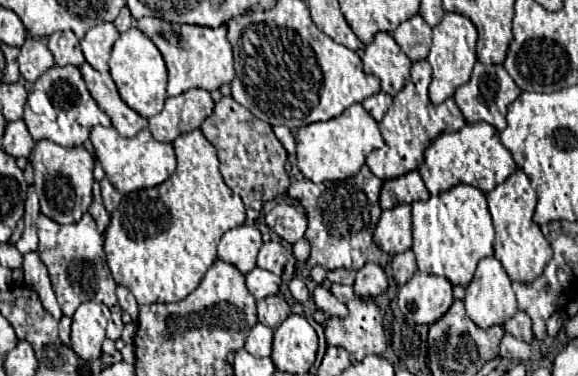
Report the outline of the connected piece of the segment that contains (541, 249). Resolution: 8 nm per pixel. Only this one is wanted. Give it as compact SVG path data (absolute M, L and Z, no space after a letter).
M517 170L511 174L503 184L499 184L493 192L487 194L489 210L493 216L493 224L497 230L497 240L495 240L495 258L503 264L505 272L513 282L529 284L535 278L539 278L553 256L553 250L545 236L541 234L539 226L531 220L533 210L537 204L537 194L523 170Z

